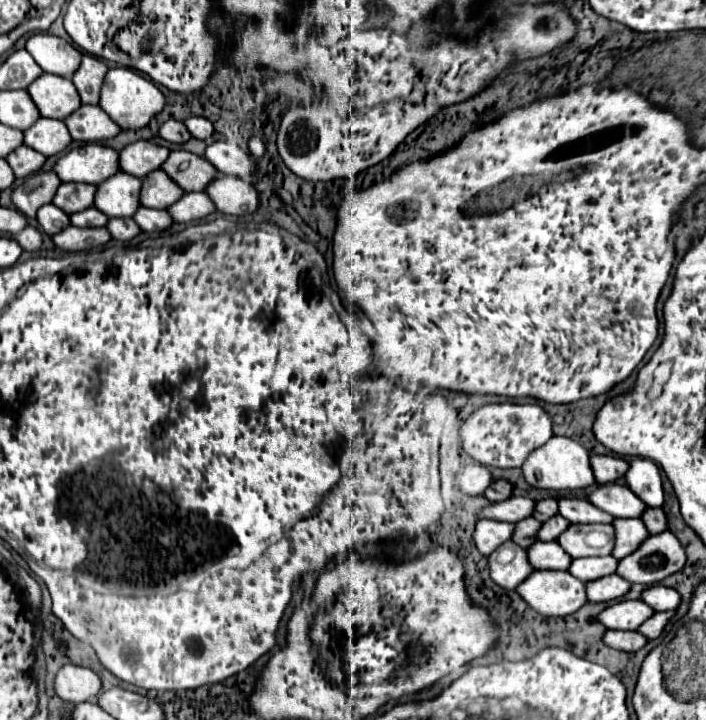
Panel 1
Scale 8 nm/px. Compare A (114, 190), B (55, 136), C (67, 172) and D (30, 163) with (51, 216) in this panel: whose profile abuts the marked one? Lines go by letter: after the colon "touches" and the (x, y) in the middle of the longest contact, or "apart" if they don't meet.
A: apart
B: apart
C: apart
D: apart

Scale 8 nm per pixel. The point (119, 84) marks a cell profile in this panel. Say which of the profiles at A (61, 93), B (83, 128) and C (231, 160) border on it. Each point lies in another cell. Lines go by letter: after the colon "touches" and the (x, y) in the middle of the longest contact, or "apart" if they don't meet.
A: apart
B: touches (110, 117)
C: apart

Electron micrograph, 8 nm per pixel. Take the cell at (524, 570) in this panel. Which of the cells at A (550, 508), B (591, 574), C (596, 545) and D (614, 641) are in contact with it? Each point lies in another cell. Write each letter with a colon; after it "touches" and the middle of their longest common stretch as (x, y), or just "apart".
A: apart
B: apart
C: apart
D: apart

